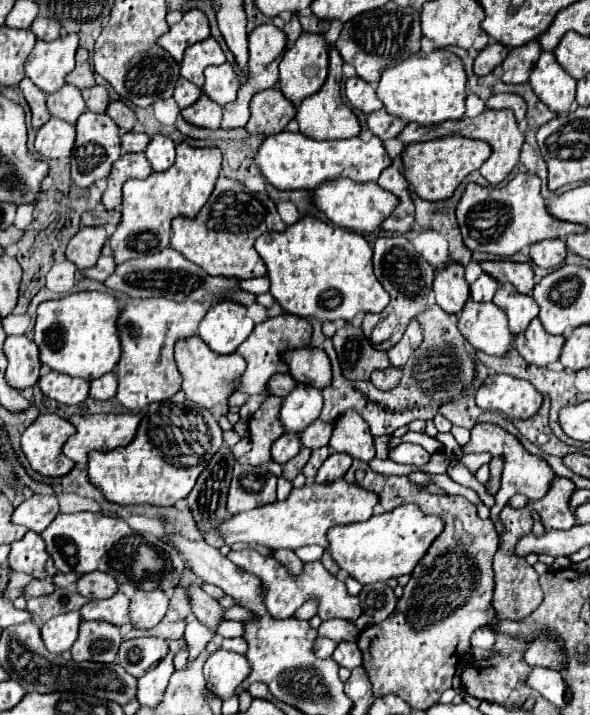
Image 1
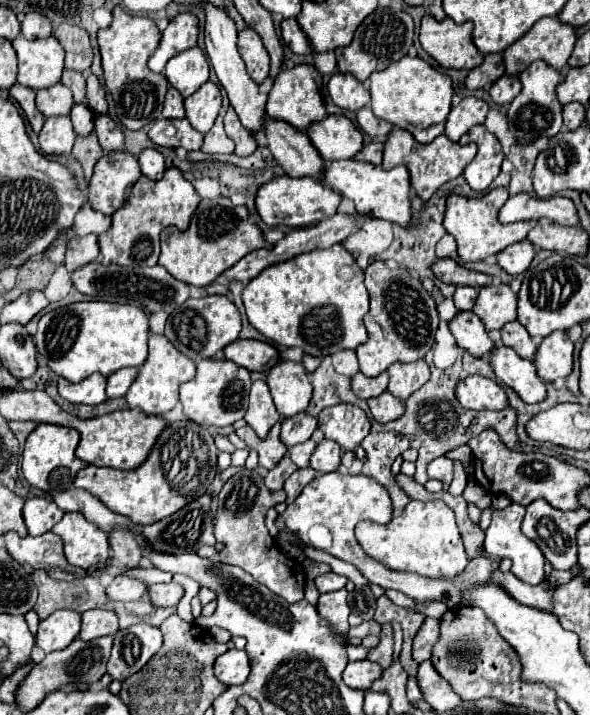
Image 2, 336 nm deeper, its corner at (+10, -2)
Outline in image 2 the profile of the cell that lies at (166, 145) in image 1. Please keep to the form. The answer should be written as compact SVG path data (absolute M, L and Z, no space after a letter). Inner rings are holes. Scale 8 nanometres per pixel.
M148 148L144 150L140 156L138 156L138 162L140 162L140 168L142 168L142 174L150 180L160 180L166 166L164 166L164 156L154 150L154 148Z

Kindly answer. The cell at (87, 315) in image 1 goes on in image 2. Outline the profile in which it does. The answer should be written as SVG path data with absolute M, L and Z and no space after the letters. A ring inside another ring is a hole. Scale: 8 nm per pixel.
M94 300L46 312L38 322L34 342L40 358L52 372L70 382L80 382L94 372L110 376L126 366L142 366L148 356L148 330L150 326L144 310L130 304Z

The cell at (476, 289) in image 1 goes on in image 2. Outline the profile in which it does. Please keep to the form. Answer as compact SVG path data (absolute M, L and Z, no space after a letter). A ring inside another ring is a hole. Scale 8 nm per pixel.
M458 286L454 296L452 296L452 300L454 300L458 310L472 310L474 302L476 302L476 296L478 296L476 288L472 288L472 286Z

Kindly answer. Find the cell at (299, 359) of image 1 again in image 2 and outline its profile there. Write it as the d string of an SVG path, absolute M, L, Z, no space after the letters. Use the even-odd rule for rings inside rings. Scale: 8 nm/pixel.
M234 340L224 348L224 358L234 364L248 368L250 372L268 372L276 360L280 360L276 348L268 342L258 340Z

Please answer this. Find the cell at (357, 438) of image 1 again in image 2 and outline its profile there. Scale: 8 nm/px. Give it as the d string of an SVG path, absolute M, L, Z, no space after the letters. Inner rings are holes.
M336 404L324 408L318 414L318 424L326 438L338 442L346 450L356 450L372 426L366 412L354 404Z

